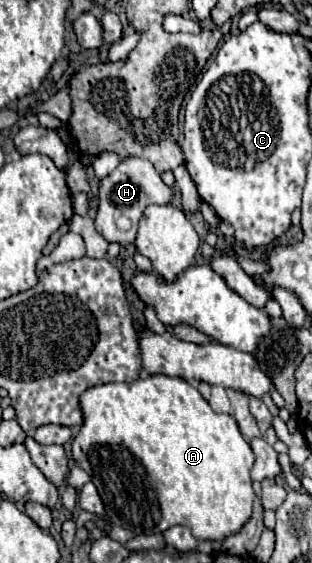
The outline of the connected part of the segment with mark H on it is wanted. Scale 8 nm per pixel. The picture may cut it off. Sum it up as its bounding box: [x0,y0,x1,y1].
[96,157,174,245]

